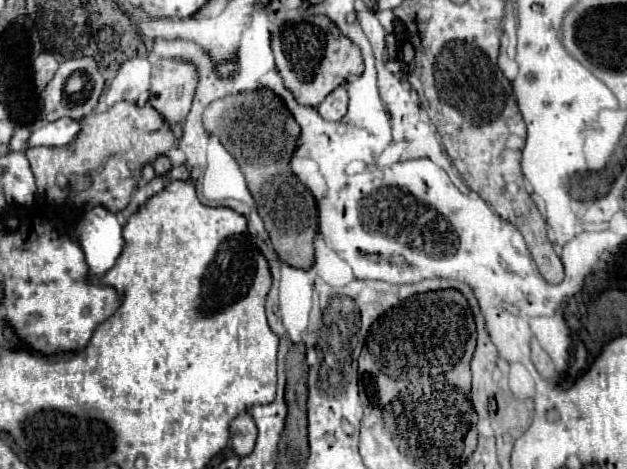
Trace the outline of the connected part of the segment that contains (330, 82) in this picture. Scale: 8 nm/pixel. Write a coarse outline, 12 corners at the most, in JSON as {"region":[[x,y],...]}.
{"region":[[328,26],[280,28],[276,68],[298,104],[318,106],[364,68]]}

